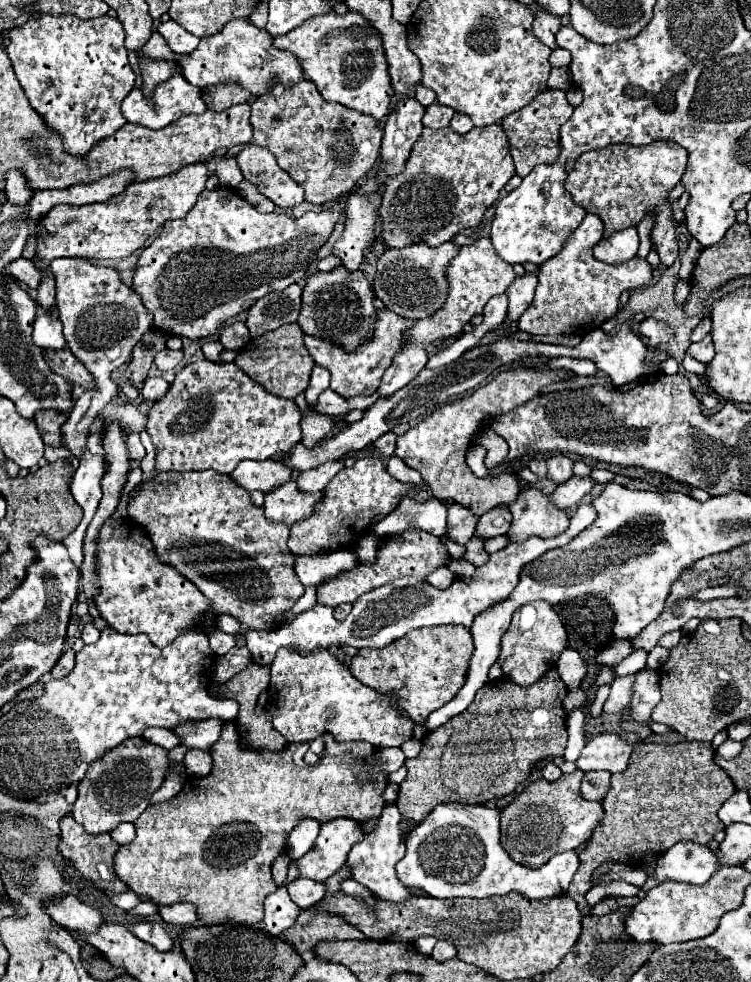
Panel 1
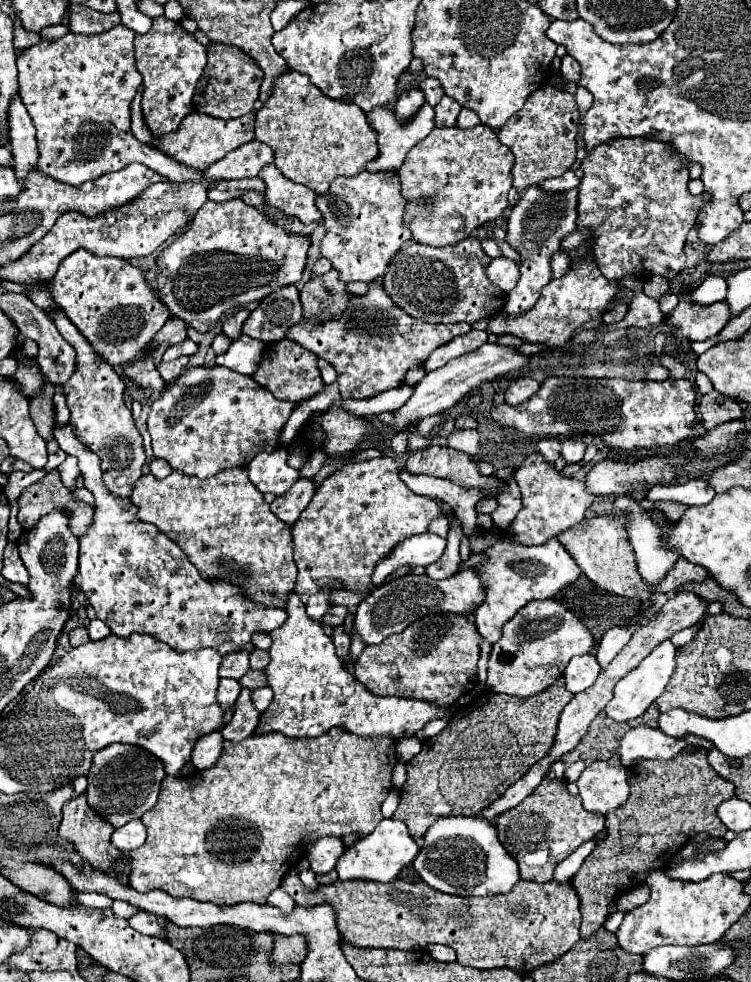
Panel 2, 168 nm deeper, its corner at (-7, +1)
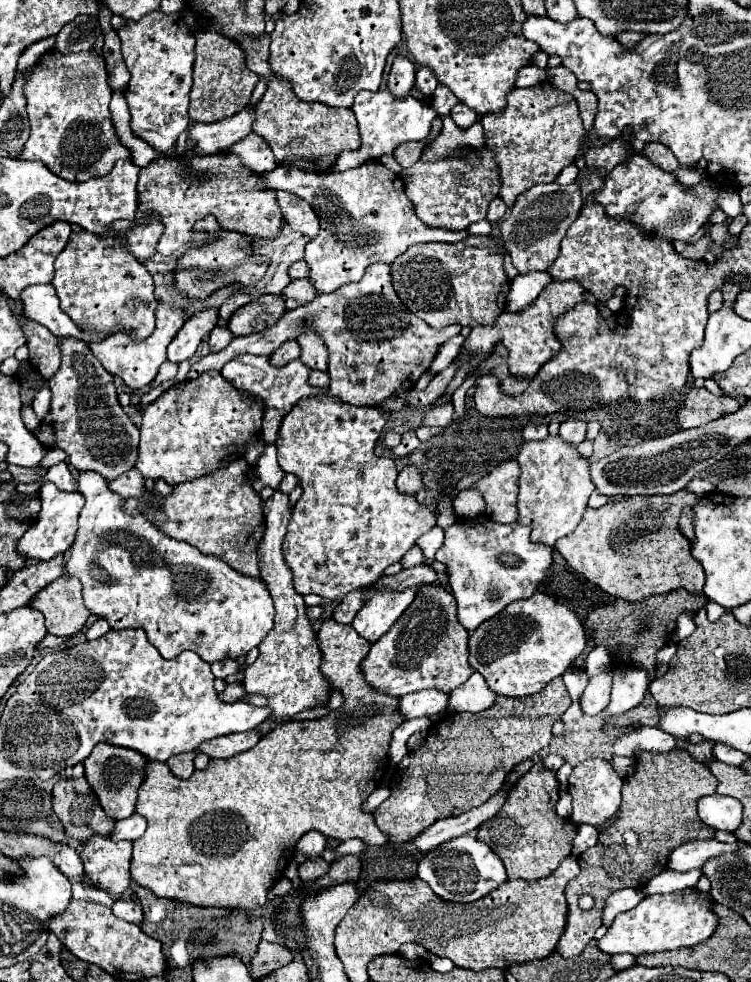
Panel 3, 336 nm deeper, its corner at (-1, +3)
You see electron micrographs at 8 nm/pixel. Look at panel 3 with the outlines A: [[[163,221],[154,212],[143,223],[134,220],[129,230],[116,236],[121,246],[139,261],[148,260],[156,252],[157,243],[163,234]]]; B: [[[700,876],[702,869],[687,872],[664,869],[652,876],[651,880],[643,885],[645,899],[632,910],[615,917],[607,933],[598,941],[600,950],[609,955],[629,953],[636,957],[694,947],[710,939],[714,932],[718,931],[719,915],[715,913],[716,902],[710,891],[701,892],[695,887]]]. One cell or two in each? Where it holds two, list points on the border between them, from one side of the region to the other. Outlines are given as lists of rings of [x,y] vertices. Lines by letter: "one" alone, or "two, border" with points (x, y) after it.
A: one
B: two, border (694, 887), (686, 887), (668, 893), (649, 894), (645, 897)

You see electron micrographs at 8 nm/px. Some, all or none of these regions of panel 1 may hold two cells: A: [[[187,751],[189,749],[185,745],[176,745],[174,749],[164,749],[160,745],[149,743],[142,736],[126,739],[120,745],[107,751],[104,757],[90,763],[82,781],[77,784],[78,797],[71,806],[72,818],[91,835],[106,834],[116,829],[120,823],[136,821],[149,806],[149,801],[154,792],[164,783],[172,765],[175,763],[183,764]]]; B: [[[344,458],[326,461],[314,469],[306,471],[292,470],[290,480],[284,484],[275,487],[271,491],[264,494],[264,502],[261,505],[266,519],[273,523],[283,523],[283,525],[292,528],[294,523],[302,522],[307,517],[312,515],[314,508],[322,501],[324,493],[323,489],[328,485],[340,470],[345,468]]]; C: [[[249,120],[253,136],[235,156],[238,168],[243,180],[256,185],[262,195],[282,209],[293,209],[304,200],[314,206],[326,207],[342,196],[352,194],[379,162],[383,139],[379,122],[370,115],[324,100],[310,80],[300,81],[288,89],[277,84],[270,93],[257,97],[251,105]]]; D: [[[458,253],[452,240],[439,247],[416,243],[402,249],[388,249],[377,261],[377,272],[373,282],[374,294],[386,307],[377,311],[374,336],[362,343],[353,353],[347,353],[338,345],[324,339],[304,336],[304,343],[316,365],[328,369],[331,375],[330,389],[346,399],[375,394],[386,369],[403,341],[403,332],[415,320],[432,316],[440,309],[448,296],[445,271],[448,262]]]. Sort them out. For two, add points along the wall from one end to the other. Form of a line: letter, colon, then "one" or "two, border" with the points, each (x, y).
A: one
B: two, border (300, 472), (296, 483), (302, 490), (308, 492), (322, 491)
C: two, border (251, 142), (265, 146), (269, 150), (276, 159), (277, 164), (301, 186), (305, 199)
D: two, border (385, 307), (402, 317), (414, 320)

